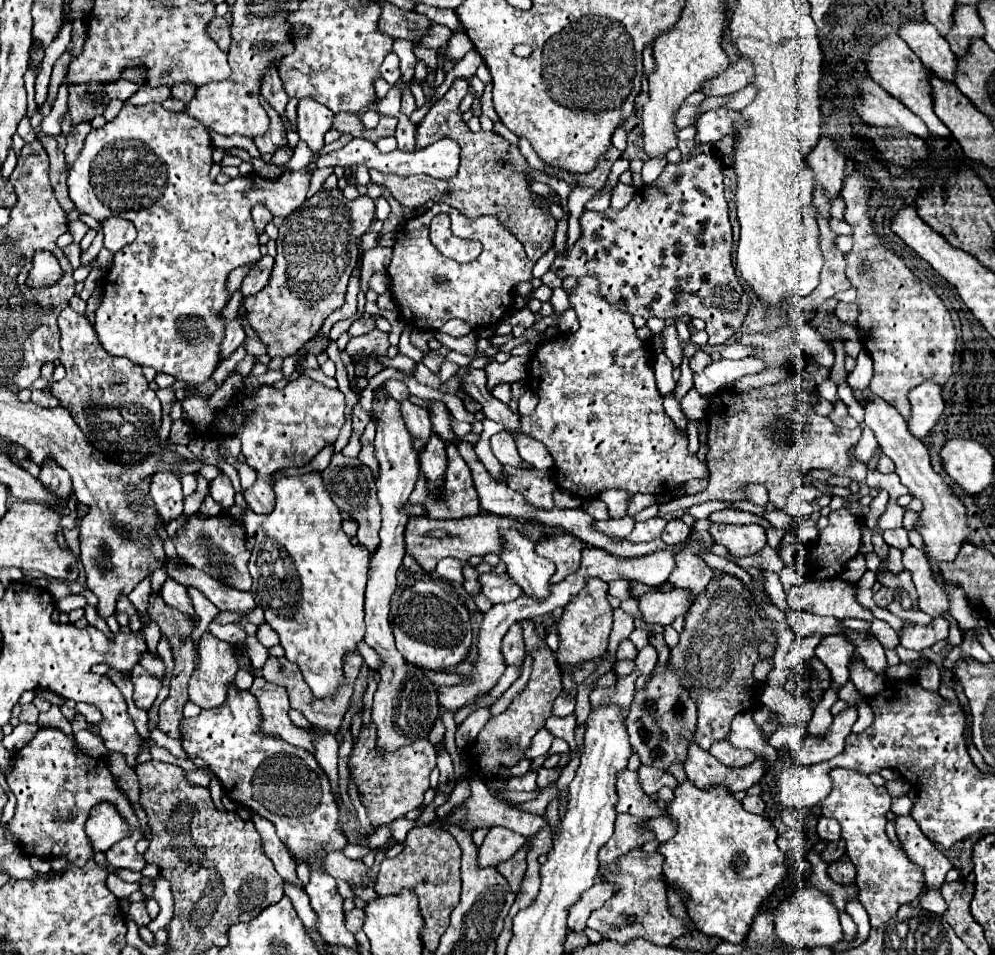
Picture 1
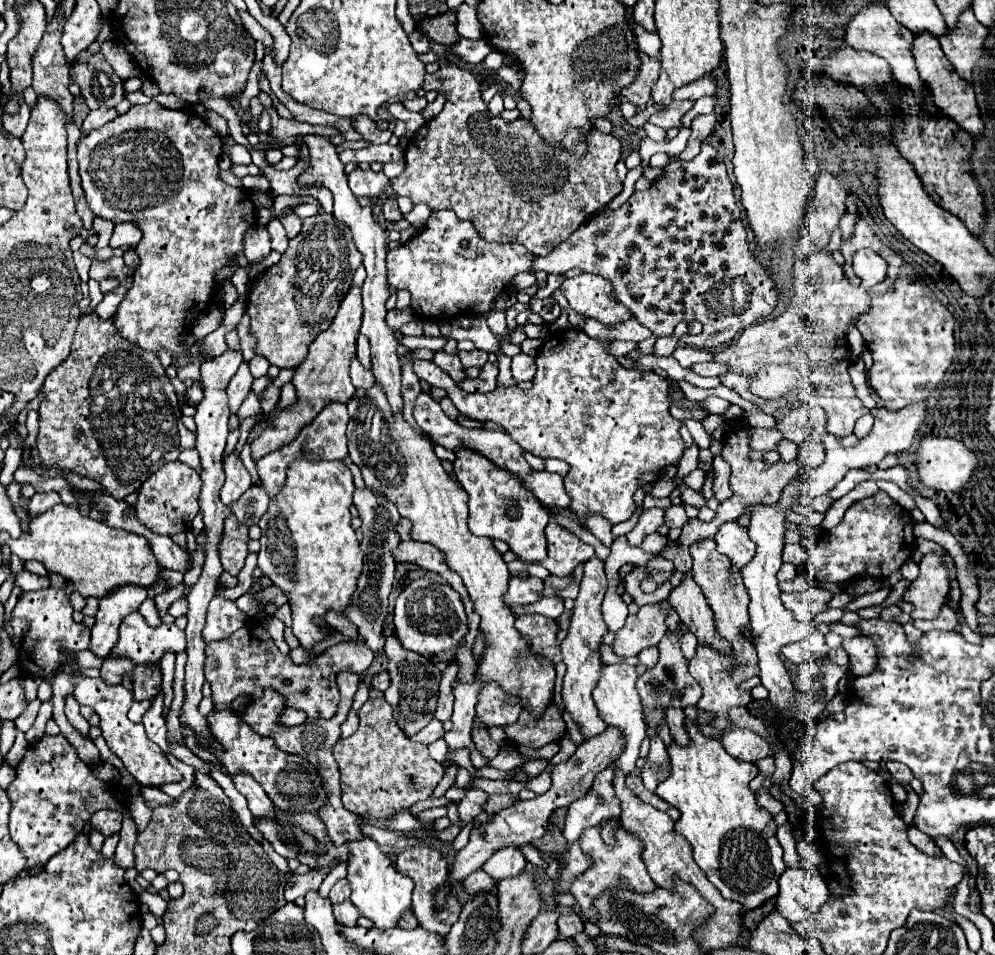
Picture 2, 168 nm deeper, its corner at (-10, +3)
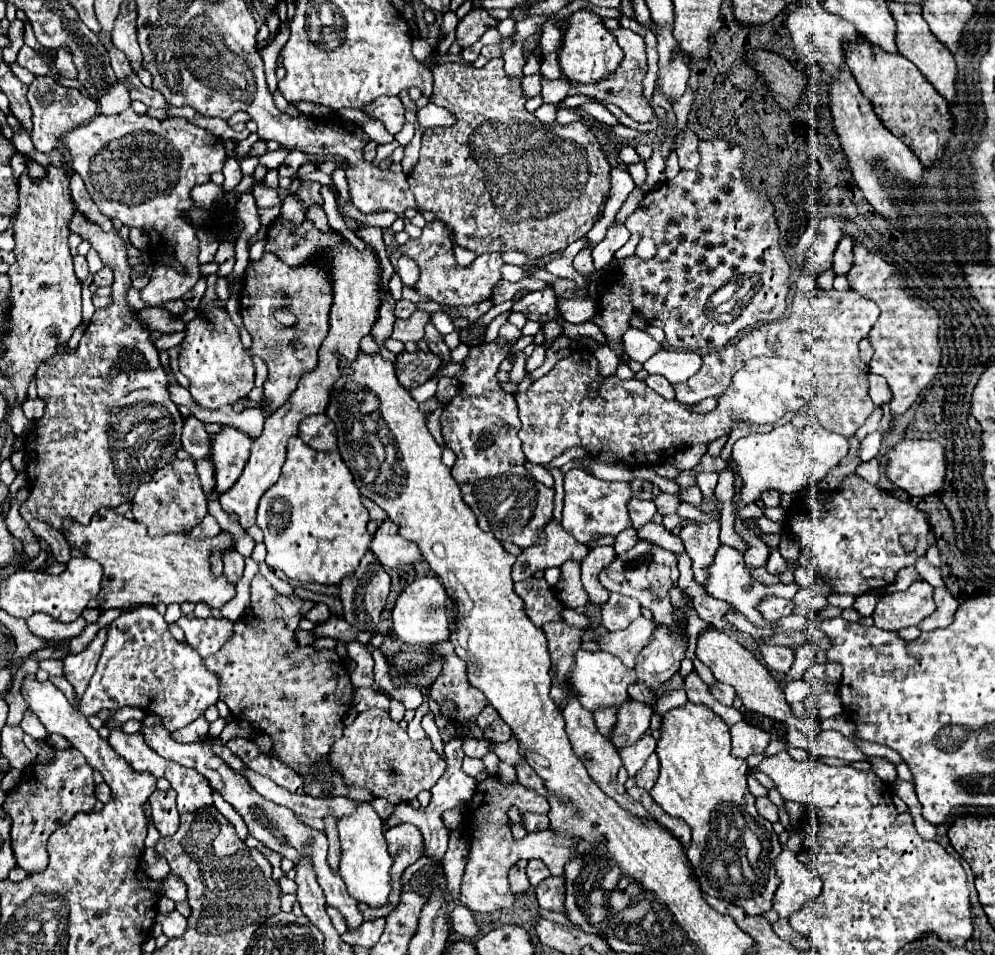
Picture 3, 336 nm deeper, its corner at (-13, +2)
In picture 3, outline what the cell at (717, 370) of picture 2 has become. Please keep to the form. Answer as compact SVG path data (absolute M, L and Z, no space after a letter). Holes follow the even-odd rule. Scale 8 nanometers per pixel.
M659 349L651 359L643 363L643 369L647 373L663 375L671 385L683 383L697 369L701 367L701 357L693 351L677 351L677 349Z

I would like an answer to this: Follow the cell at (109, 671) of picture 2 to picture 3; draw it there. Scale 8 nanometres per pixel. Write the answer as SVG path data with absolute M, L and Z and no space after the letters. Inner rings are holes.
M143 605L109 623L97 671L91 677L77 711L85 717L93 717L101 709L115 713L121 707L137 707L157 715L167 731L177 731L193 723L217 701L219 675L203 665L203 659L191 645L179 643L171 635L163 615L151 605Z

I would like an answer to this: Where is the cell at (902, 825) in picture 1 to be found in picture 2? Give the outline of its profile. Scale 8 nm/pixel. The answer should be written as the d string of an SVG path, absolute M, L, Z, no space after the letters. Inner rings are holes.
M908 826L906 834L908 834L908 840L910 840L918 850L922 850L924 854L928 854L928 856L938 856L938 858L942 858L942 856L944 856L944 854L942 854L942 850L936 846L934 838L930 838L930 836L922 834L918 828Z

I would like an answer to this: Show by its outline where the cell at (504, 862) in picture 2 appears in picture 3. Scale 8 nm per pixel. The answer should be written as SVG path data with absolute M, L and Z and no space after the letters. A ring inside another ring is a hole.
M513 867L509 871L509 889L511 889L513 895L521 895L521 893L525 893L529 889L529 881L527 881L527 875L525 875L523 869Z

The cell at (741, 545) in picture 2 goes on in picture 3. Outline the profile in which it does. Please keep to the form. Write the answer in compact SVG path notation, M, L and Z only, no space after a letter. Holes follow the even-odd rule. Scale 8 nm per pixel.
M721 545L713 563L709 565L709 571L707 571L707 581L701 583L701 587L707 591L707 595L715 597L715 599L721 599L725 603L729 603L733 609L737 609L739 613L743 613L751 623L759 625L759 627L775 627L775 623L769 623L765 619L759 617L759 613L755 611L755 605L761 601L761 597L767 597L767 595L777 595L785 599L793 599L793 595L799 591L799 585L797 583L791 583L785 585L778 583L775 585L764 585L755 581L749 573L749 569L745 567L745 561L743 561L743 553L739 553L737 549L733 547L727 547L727 545Z

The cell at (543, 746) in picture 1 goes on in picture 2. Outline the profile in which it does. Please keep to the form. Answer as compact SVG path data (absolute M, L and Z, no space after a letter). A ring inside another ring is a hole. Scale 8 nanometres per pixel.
M504 746L500 750L500 754L496 758L492 758L490 766L500 768L500 770L514 770L514 768L522 766L524 762L526 762L526 756L520 750L516 750L512 746Z

